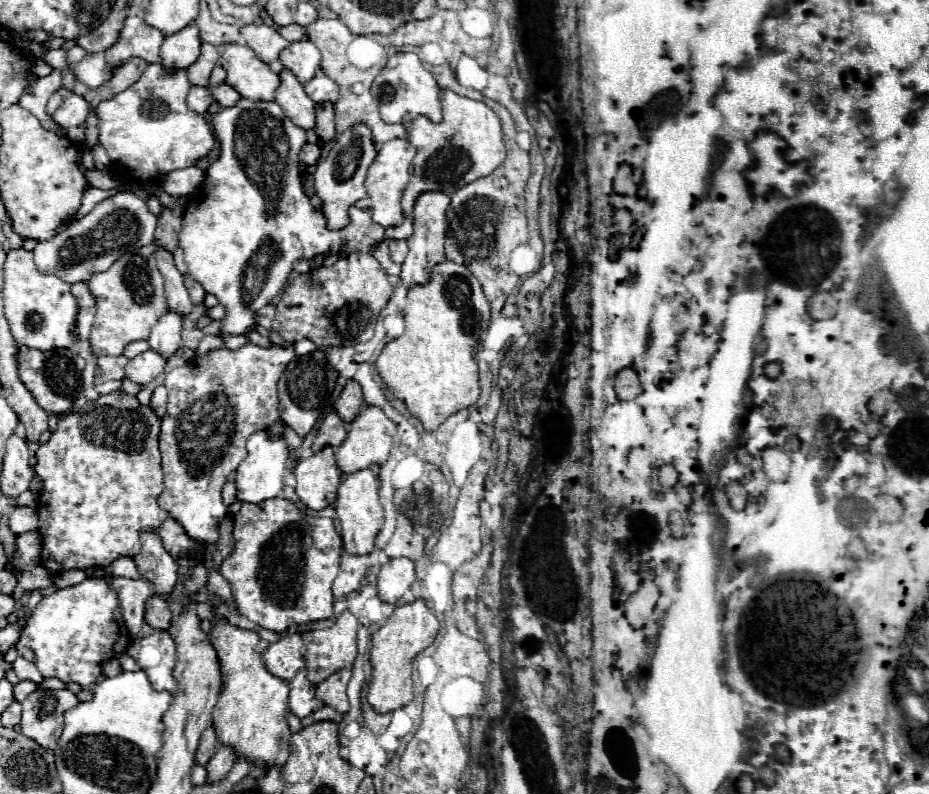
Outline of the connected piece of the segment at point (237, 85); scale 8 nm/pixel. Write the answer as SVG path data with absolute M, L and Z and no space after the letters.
M225 44L221 66L227 72L225 82L249 100L273 100L279 88L279 76L269 70L249 46Z

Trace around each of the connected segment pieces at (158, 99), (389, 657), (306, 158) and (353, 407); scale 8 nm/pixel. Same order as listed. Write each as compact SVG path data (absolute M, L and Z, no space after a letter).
M149 64L135 84L97 104L99 144L109 154L111 172L123 170L133 178L143 176L143 180L157 182L177 168L195 166L197 160L209 154L215 136L207 120L189 110L185 102L189 88L185 70L169 74L159 64Z
M423 600L411 604L401 604L389 616L387 624L381 626L372 637L370 651L371 682L367 690L367 700L377 712L393 712L413 700L413 682L411 682L411 664L413 658L427 648L439 630L437 616L425 606Z
M305 144L305 146L301 148L301 152L299 152L299 160L301 160L303 164L311 166L311 164L317 164L319 154L321 154L319 144Z
M349 380L347 386L343 388L341 396L335 402L335 410L337 414L345 420L345 422L353 422L353 418L359 414L359 408L363 406L363 392L361 386L355 380Z

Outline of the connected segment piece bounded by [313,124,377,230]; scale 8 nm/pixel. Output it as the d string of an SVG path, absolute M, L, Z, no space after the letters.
M357 124L355 128L343 132L335 140L325 162L317 164L317 170L313 174L313 186L315 186L315 194L323 200L321 212L327 220L329 230L341 230L349 224L349 208L367 194L363 180L365 180L367 168L371 166L375 156L377 156L377 150L371 140L369 128L365 124Z

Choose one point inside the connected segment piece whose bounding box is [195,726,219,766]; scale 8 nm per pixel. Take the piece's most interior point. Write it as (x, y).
(208, 745)

